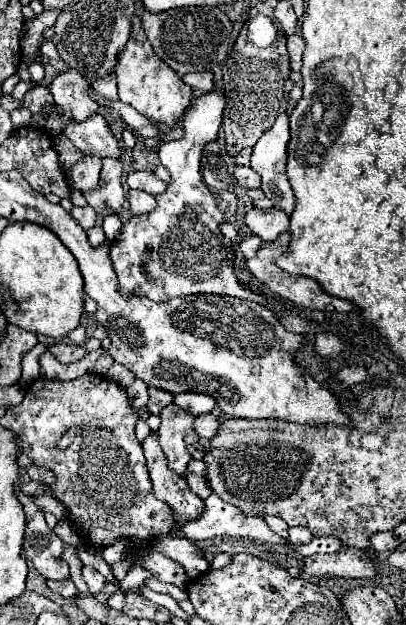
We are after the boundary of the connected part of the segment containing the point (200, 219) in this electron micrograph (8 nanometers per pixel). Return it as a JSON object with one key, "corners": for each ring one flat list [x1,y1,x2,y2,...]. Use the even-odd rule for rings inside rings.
{"corners":[[220,87,194,99,180,121,184,135,158,147,160,163,172,177,168,189,162,195,156,195,158,205,154,211,134,215,110,245,110,259,118,275,120,295,168,301,192,293,214,293,258,303,264,301,262,295,254,295,236,281,232,243,218,229,224,221,224,213,216,207,216,197,200,177,202,149,218,137,224,107,226,99]]}

